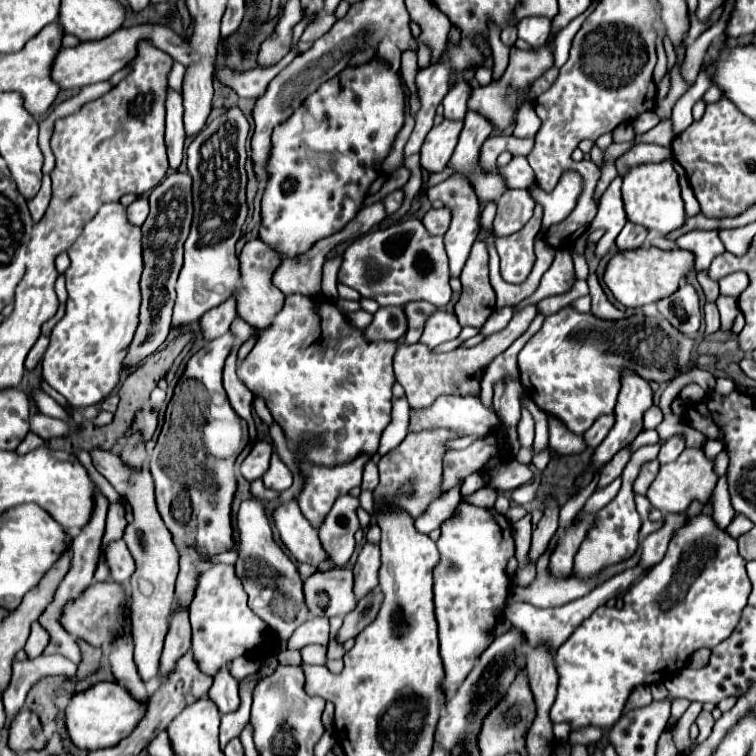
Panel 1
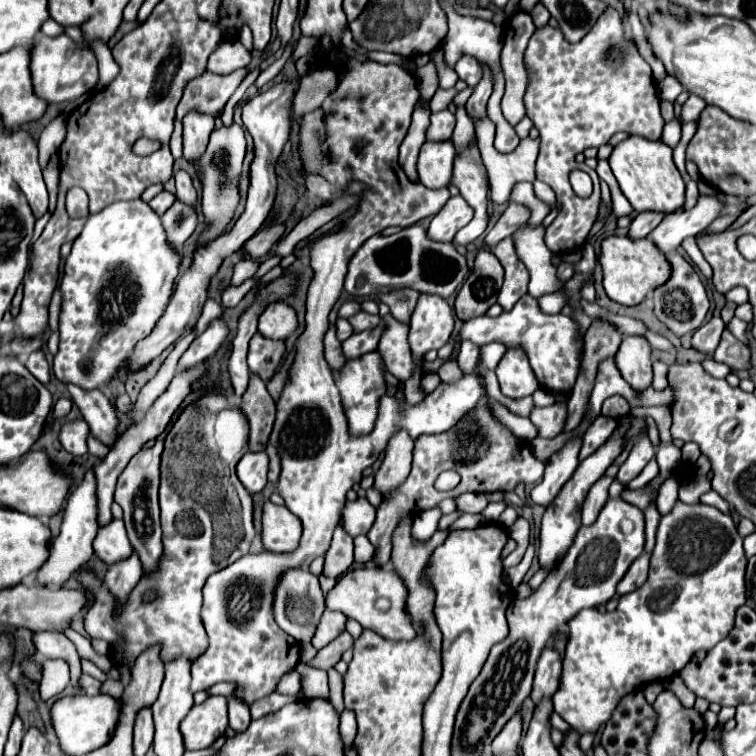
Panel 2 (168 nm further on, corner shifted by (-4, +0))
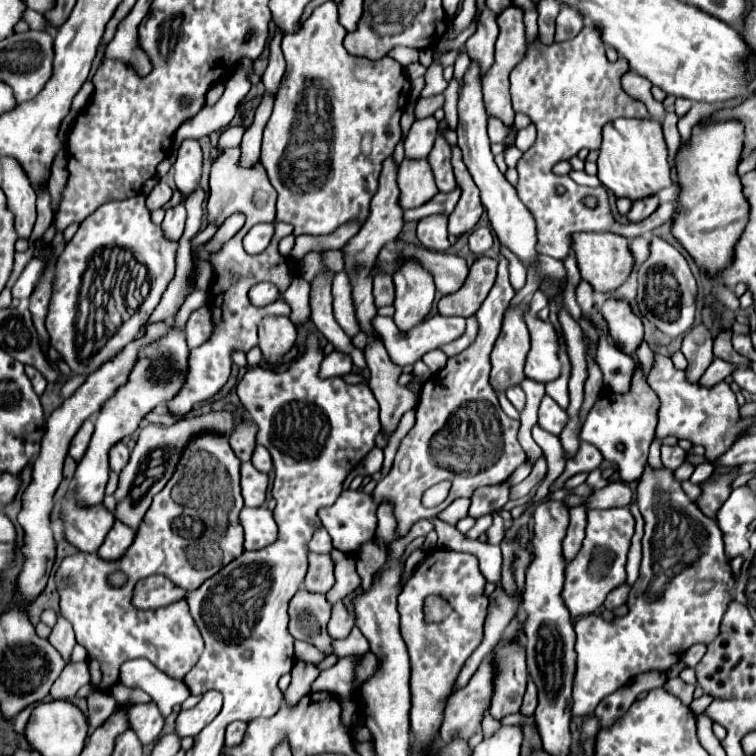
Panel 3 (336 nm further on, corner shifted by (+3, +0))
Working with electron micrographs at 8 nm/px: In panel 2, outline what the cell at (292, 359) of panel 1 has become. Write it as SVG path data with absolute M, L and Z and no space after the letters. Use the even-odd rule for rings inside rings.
M368 352L358 358L346 360L346 364L340 370L332 370L334 382L340 390L342 398L342 408L348 418L348 428L352 436L366 436L374 430L376 418L378 418L378 408L380 408L380 398L386 394L386 366L380 356L380 352Z

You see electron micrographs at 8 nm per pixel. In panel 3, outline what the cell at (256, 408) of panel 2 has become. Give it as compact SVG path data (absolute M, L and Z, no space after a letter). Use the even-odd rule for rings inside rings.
M239 422L235 426L235 434L231 434L231 446L233 446L233 452L239 456L241 462L247 462L251 460L251 454L253 454L253 448L255 448L255 432L257 432L257 426L255 422Z

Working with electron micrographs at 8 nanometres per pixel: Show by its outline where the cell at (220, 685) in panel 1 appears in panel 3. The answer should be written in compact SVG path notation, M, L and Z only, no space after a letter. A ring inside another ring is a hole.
M231 722L231 726L225 732L225 746L237 746L243 742L247 724L245 722Z

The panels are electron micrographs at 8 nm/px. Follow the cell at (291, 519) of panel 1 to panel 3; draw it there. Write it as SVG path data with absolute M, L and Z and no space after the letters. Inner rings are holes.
M243 508L241 524L245 528L245 550L261 550L277 540L277 522L267 508Z

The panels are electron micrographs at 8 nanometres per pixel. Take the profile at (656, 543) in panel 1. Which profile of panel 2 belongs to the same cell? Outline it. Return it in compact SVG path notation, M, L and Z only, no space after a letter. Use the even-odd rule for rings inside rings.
M642 554L630 568L628 568L628 572L626 572L626 576L620 580L620 584L618 584L618 594L628 594L628 592L632 592L632 590L636 590L636 588L640 588L644 582L646 582L646 578L648 578L648 570L650 570L650 558L652 558L652 554Z

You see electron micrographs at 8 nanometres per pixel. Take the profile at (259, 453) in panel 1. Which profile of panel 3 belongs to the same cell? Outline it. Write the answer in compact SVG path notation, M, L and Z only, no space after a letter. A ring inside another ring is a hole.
M245 462L241 466L241 488L243 488L245 506L253 508L263 506L267 498L267 486L269 486L267 474L261 474L251 462Z

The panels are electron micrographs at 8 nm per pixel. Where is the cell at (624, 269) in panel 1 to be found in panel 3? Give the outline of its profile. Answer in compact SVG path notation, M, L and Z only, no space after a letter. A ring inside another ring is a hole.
M579 232L573 234L571 250L577 258L581 278L593 286L595 292L613 292L617 290L633 270L633 256L629 252L627 240L613 232Z

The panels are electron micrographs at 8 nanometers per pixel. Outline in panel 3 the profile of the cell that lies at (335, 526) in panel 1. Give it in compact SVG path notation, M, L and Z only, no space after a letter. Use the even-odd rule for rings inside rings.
M309 552L309 570L305 576L305 590L327 594L333 586L333 562L329 554Z

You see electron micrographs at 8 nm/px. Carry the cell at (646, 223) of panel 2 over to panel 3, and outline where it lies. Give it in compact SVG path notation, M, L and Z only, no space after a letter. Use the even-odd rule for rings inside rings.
M657 194L641 198L641 200L635 200L633 208L627 214L627 218L629 218L629 222L641 222L647 216L651 216L657 210L657 206L659 206L659 196Z

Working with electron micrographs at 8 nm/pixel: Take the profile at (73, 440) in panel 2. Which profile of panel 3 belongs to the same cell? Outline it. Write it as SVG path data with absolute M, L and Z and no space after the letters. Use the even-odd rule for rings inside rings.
M85 420L83 426L79 428L79 432L75 434L73 442L71 442L71 448L69 448L69 454L75 462L81 462L87 446L89 446L89 440L91 440L91 434L93 434L93 422L91 420Z

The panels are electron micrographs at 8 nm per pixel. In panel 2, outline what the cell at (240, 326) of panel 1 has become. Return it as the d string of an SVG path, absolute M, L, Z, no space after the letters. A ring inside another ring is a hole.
M260 332L252 336L250 348L248 348L248 366L254 374L264 378L266 382L272 378L274 368L280 364L282 356L284 356L282 340L264 338Z

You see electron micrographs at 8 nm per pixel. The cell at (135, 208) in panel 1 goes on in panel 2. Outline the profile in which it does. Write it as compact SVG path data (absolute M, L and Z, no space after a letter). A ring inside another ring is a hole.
M160 192L158 196L154 196L150 202L148 202L148 206L158 214L158 216L162 216L164 214L164 210L168 210L168 206L174 202L174 194L170 194L170 192Z

